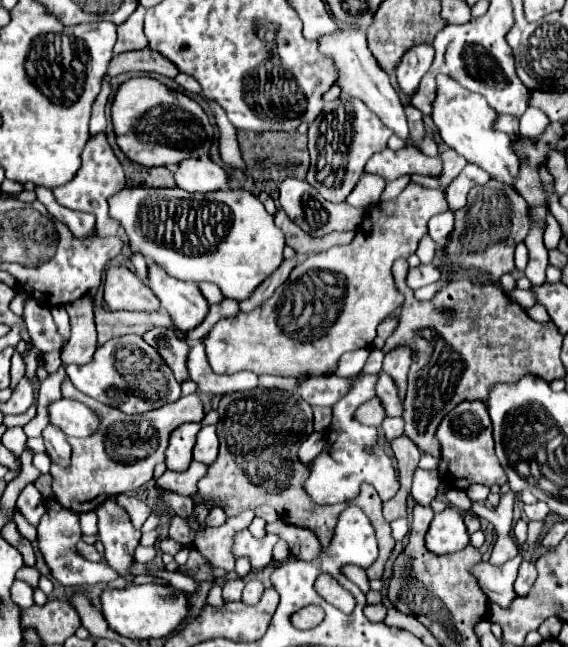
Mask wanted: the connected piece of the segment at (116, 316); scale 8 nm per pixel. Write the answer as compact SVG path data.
M94 307L96 315L96 331L98 331L98 345L102 345L108 339L114 339L118 335L142 335L144 331L152 329L154 325L166 325L172 327L172 321L166 311L104 311L100 307Z

